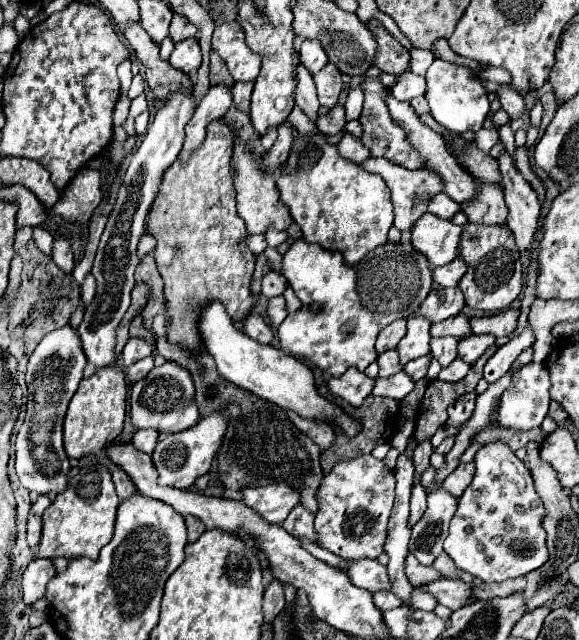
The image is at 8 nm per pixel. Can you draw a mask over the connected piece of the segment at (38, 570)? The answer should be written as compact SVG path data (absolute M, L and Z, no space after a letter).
M35 558L35 560L25 568L25 572L23 572L23 576L21 576L23 602L31 606L35 600L43 598L47 582L49 582L55 574L57 574L57 570L55 570L55 566L51 564L51 560Z

